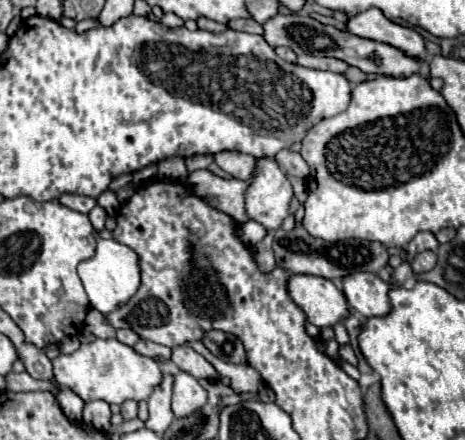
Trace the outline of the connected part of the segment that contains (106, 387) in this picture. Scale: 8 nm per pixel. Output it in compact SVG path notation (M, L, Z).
M94 339L92 343L82 343L70 355L58 355L52 359L54 381L62 389L74 391L82 401L102 399L110 405L122 405L124 401L144 401L150 397L154 387L162 381L164 373L160 365L144 355L138 355L132 347L118 343L116 339Z

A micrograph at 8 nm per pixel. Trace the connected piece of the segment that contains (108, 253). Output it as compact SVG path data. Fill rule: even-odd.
M98 239L98 247L92 259L86 259L78 265L78 275L84 283L88 301L100 313L110 313L116 307L124 305L140 287L140 263L138 255L116 239Z

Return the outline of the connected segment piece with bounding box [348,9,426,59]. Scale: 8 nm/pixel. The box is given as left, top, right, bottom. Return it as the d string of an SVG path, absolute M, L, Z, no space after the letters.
M368 9L368 11L348 17L348 31L358 37L394 45L410 57L426 59L422 35L410 27L402 27L402 25L390 21L380 9Z

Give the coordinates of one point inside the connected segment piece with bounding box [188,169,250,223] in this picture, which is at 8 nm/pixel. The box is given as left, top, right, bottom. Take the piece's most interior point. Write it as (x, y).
(229, 196)

